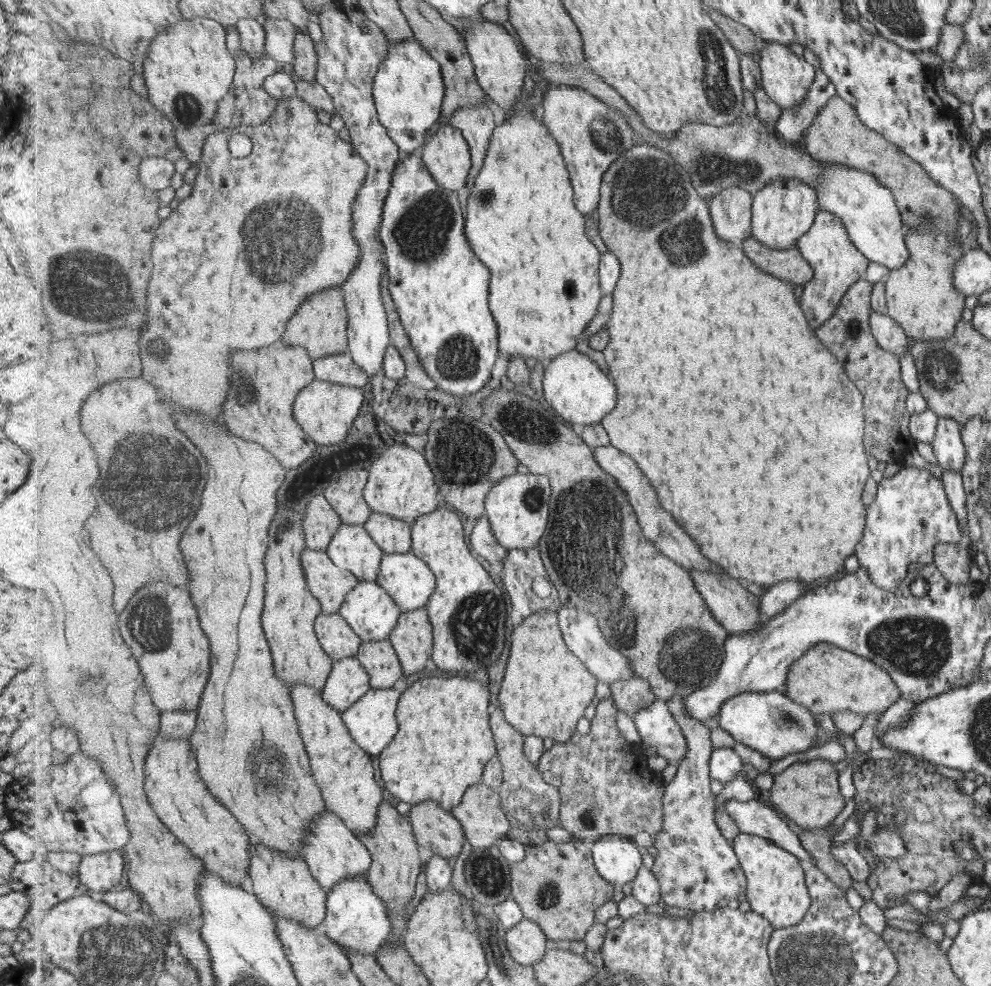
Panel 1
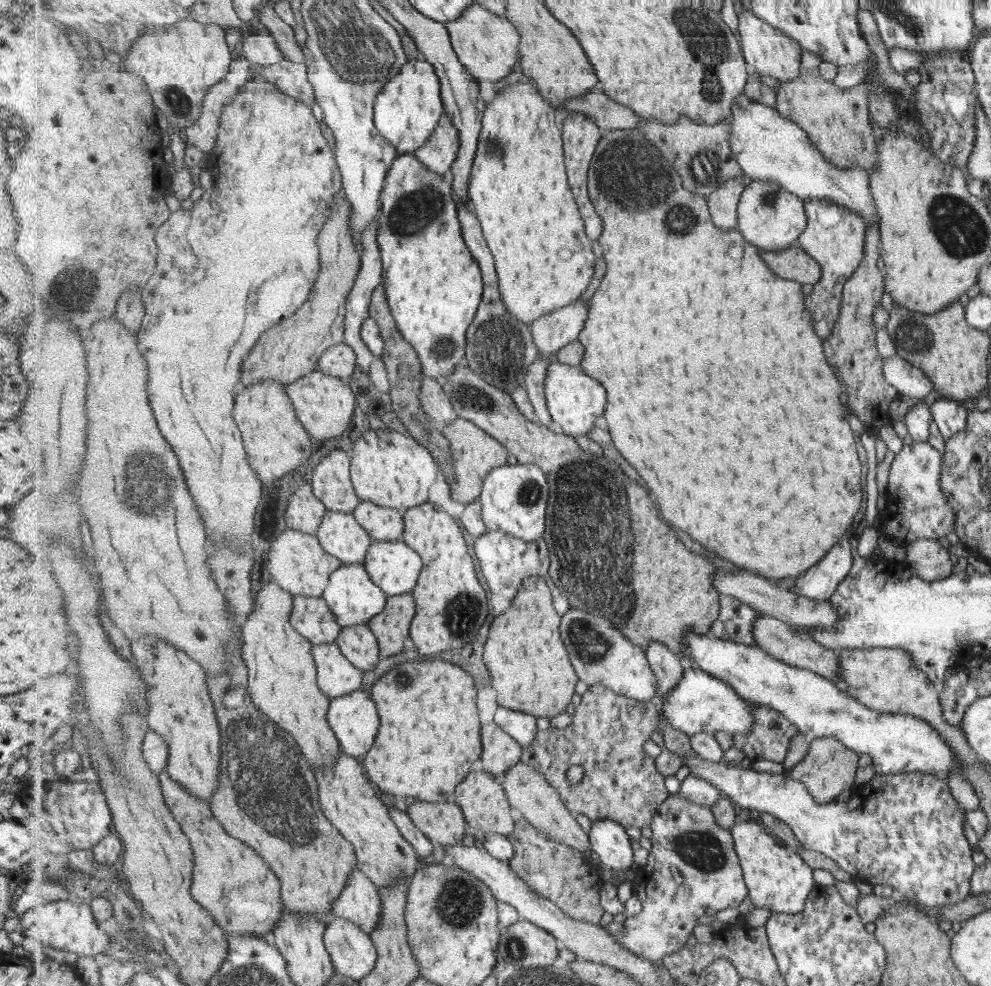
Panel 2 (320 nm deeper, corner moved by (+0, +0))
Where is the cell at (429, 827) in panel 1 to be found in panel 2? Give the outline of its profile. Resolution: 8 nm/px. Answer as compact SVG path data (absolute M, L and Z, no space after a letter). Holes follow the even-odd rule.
M419 801L408 806L413 822L436 846L450 847L467 841L466 816L454 801Z

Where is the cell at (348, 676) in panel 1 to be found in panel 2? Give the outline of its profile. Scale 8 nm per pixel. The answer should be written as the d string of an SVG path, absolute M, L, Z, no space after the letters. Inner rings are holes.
M337 642L314 643L312 655L318 668L318 684L331 700L359 691L363 671L344 655Z

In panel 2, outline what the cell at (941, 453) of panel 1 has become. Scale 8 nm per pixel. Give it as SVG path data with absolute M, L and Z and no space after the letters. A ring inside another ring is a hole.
M931 399L927 407L931 411L931 422L944 439L951 438L965 428L968 411L959 402L951 399Z

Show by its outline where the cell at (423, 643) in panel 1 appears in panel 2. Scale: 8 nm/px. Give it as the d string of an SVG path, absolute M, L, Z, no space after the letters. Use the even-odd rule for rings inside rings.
M412 593L388 597L384 612L368 624L379 640L383 659L392 658L402 652L410 636L413 619L416 618L417 605Z

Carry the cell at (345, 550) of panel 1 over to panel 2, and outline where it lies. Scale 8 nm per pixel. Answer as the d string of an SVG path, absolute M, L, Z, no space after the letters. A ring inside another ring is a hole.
M331 510L315 535L324 545L325 552L336 556L345 565L363 565L369 548L375 543L353 513Z

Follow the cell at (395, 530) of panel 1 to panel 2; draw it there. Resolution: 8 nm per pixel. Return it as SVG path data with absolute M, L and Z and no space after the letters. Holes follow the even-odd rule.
M363 501L353 514L375 541L395 542L404 538L404 512Z

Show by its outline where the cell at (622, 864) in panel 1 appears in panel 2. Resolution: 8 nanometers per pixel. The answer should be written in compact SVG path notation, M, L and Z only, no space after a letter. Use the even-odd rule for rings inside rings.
M611 819L593 823L590 830L592 850L605 868L617 872L634 863L634 850L626 827Z

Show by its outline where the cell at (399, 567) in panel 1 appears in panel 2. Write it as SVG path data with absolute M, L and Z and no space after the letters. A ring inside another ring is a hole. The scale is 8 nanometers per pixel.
M403 539L375 541L363 564L388 596L411 593L417 586L424 560Z

